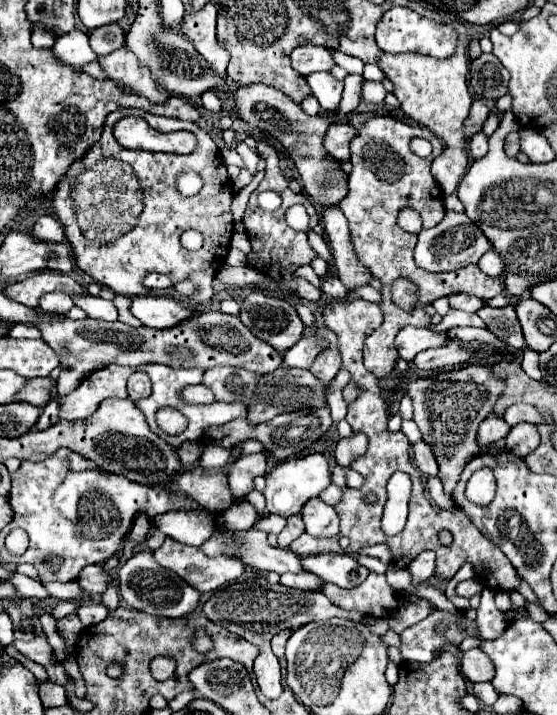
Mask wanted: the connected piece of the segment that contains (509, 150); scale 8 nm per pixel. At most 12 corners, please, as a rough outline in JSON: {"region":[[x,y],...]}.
{"region":[[519,131],[505,139],[505,153],[515,157],[519,153]]}

